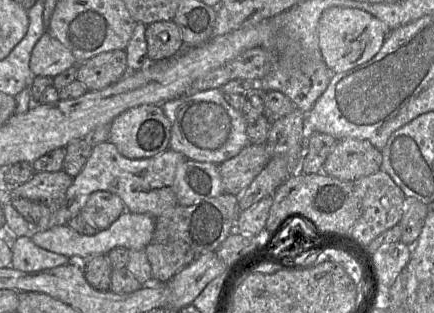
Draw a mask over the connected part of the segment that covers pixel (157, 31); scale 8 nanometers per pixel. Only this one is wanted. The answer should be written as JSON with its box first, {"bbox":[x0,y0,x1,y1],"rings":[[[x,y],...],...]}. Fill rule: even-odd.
{"bbox":[145,21,184,62],"rings":[[[157,21],[147,25],[145,39],[149,62],[174,57],[184,48],[180,30],[173,21]]]}

